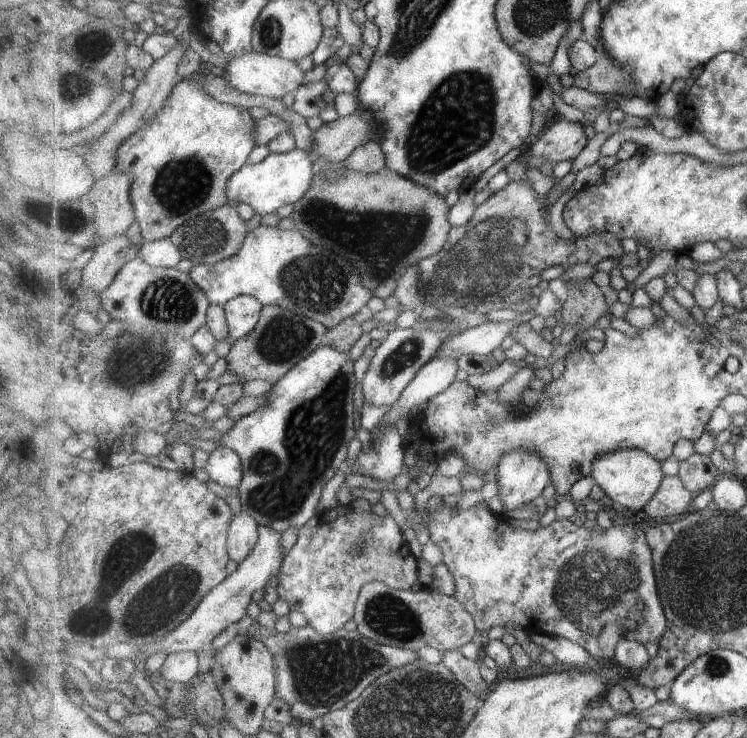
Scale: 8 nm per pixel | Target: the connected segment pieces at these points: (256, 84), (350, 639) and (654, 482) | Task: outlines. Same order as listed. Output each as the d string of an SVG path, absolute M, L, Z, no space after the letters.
M249 53L245 56L231 56L227 59L225 66L222 68L223 78L241 92L255 95L265 96L269 98L283 98L289 92L295 94L298 88L303 84L307 72L297 64L285 60L280 56L271 56L261 53Z
M255 622L251 633L274 654L277 696L288 704L291 715L303 722L313 722L328 712L345 708L381 676L419 660L415 650L379 644L363 636L358 629L339 629L325 635L307 624L305 627L291 626L288 632L281 633Z
M623 448L623 450L617 450L617 452L609 452L605 456L597 456L597 460L593 463L592 477L596 484L602 488L604 494L612 502L617 503L619 508L641 511L653 500L653 496L657 494L665 478L661 463L662 461L647 454L645 450Z

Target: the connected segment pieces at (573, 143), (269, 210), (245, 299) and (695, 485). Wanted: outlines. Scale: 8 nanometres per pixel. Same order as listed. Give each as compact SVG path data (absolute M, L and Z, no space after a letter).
M564 118L544 130L530 146L533 155L543 156L552 164L569 160L572 162L587 146L587 132L581 122Z
M297 148L286 153L271 153L262 163L247 164L229 180L227 184L229 204L244 202L261 217L273 214L285 204L293 205L301 200L313 186L316 172L317 168L306 150Z
M237 296L224 305L231 339L249 336L259 324L263 304L254 296Z
M697 452L679 463L678 474L694 497L707 489L710 490L721 476L713 459Z

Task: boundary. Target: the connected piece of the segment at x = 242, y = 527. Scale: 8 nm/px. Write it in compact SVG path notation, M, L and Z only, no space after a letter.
M244 510L233 515L230 530L230 557L238 564L247 560L259 542L260 524Z

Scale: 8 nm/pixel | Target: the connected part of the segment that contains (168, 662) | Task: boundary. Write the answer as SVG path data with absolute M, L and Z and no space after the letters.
M185 650L183 652L171 653L162 664L161 674L169 682L186 684L195 678L199 672L199 651Z

